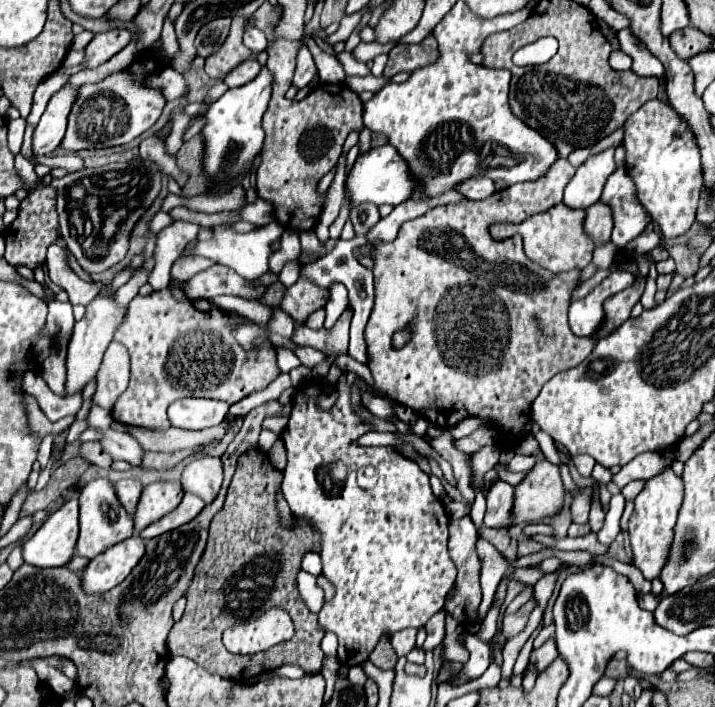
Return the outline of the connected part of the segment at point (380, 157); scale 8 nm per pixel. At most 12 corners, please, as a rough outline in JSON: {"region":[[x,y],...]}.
{"region":[[388,143],[360,153],[346,177],[350,207],[398,205],[416,181]]}

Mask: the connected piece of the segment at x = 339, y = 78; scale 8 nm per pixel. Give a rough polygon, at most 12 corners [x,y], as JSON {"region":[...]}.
{"region":[[311,37],[304,44],[313,55],[321,82],[344,82],[342,64]]}

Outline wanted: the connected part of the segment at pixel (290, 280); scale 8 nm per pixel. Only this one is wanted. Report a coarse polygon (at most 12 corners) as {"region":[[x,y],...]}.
{"region":[[298,261],[286,263],[279,280],[290,287],[298,281]]}

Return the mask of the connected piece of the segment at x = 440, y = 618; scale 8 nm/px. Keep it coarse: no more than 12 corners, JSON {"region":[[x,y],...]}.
{"region":[[442,609],[434,621],[428,621],[422,649],[434,649],[444,639]]}

